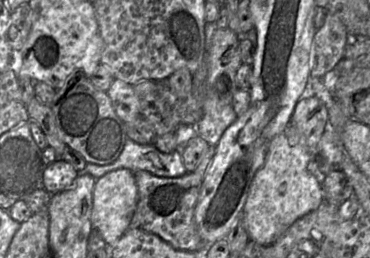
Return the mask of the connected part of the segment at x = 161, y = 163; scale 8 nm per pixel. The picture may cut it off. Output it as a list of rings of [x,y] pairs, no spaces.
[[[127,138],[119,157],[109,165],[87,163],[80,173],[86,173],[98,179],[117,169],[128,169],[133,173],[147,171],[158,177],[175,178],[187,173],[180,150],[172,153],[160,152],[154,144],[141,145]]]

